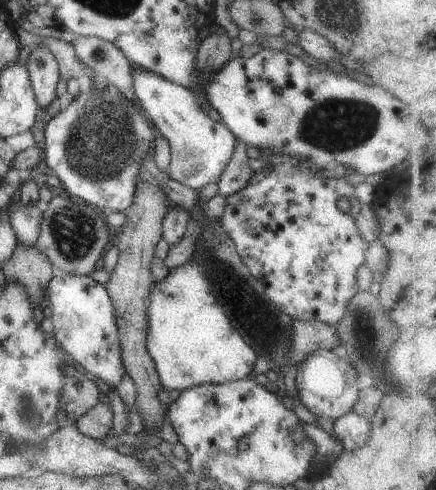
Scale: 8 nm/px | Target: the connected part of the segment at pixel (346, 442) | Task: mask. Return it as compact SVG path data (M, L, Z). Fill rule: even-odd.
M350 411L334 421L333 434L341 440L346 451L357 451L367 444L371 430L372 423L369 419Z

